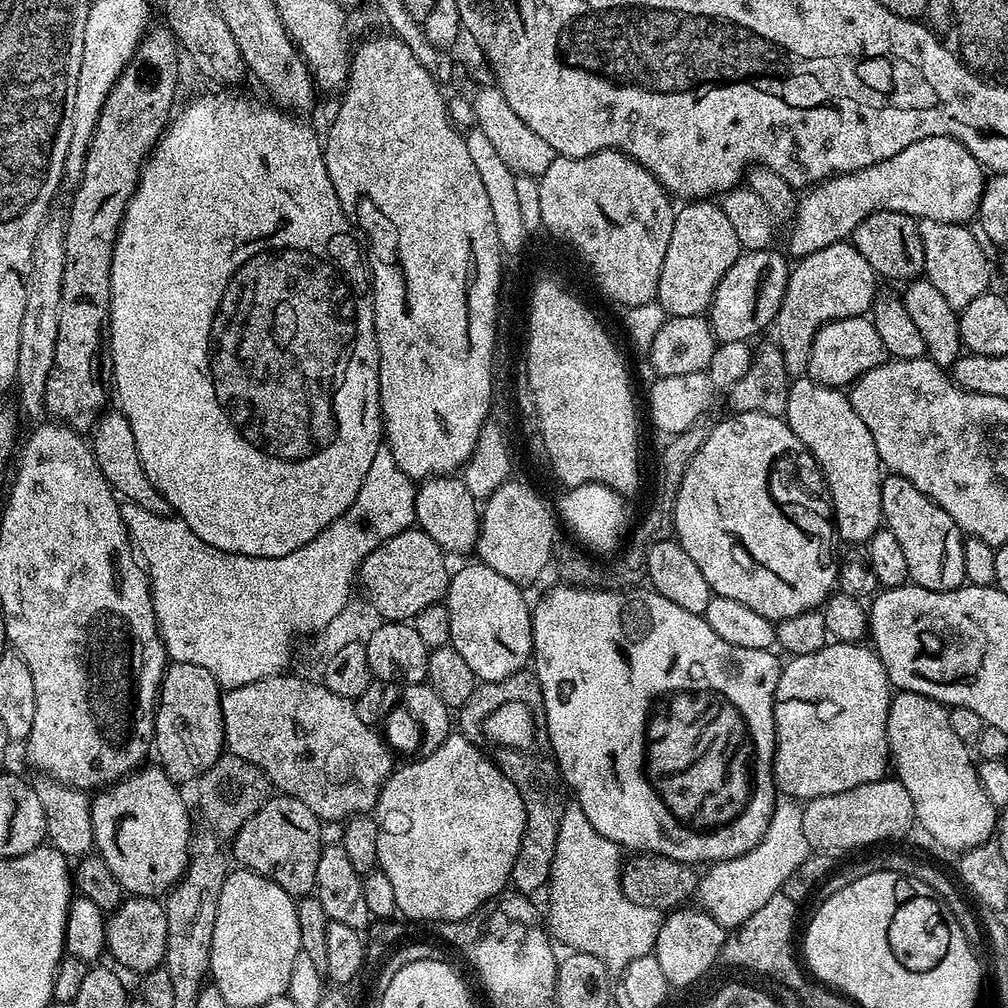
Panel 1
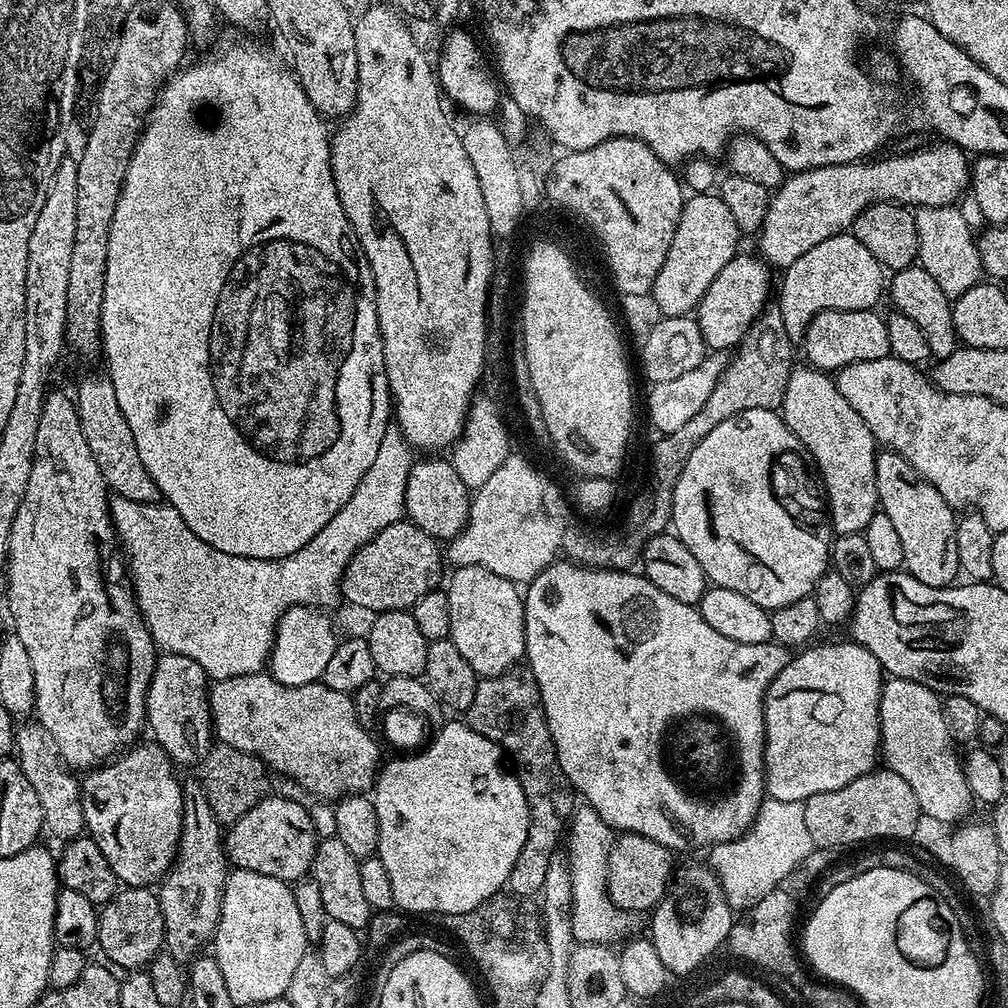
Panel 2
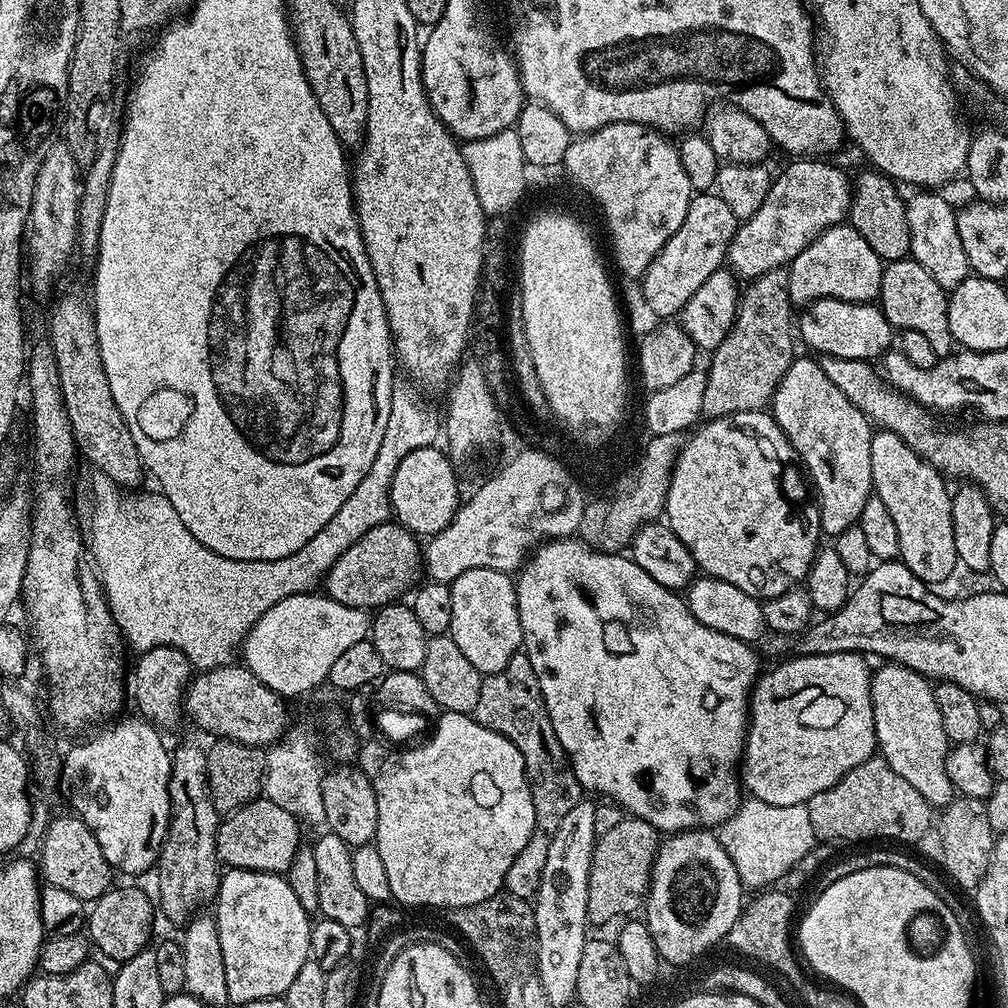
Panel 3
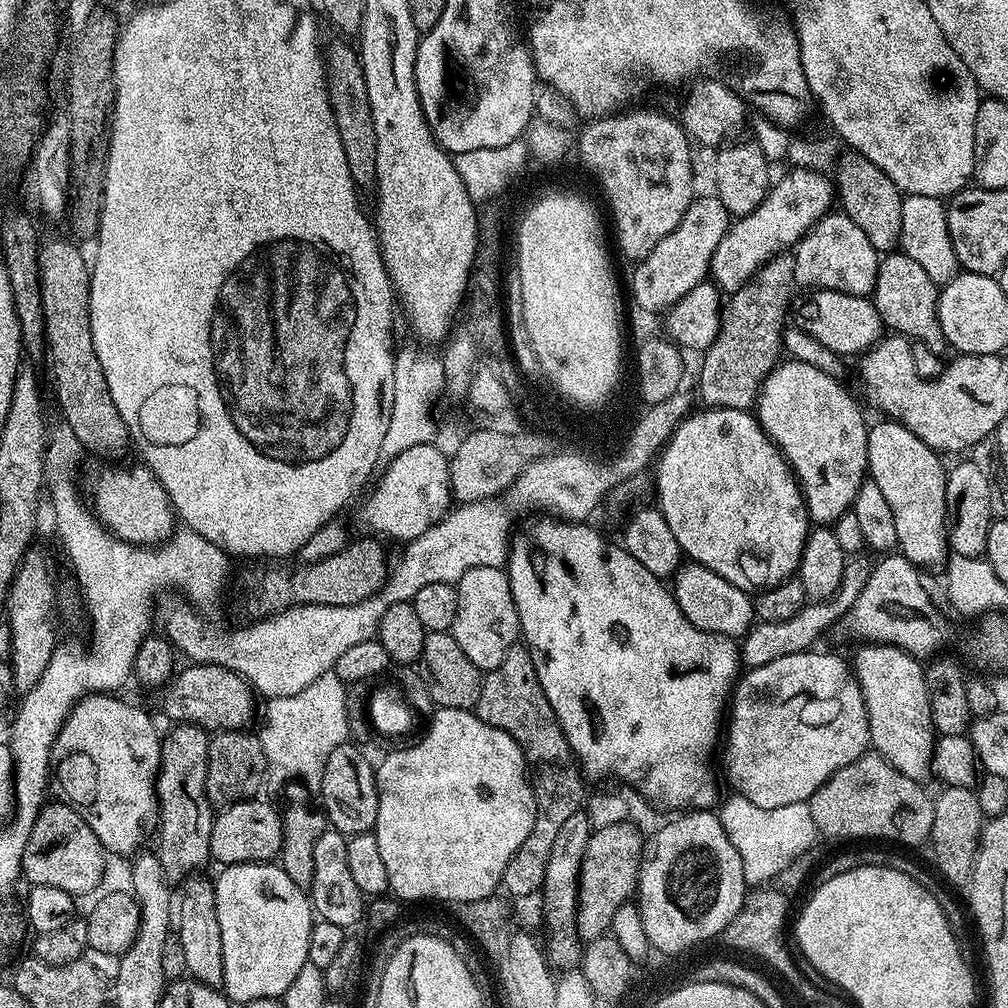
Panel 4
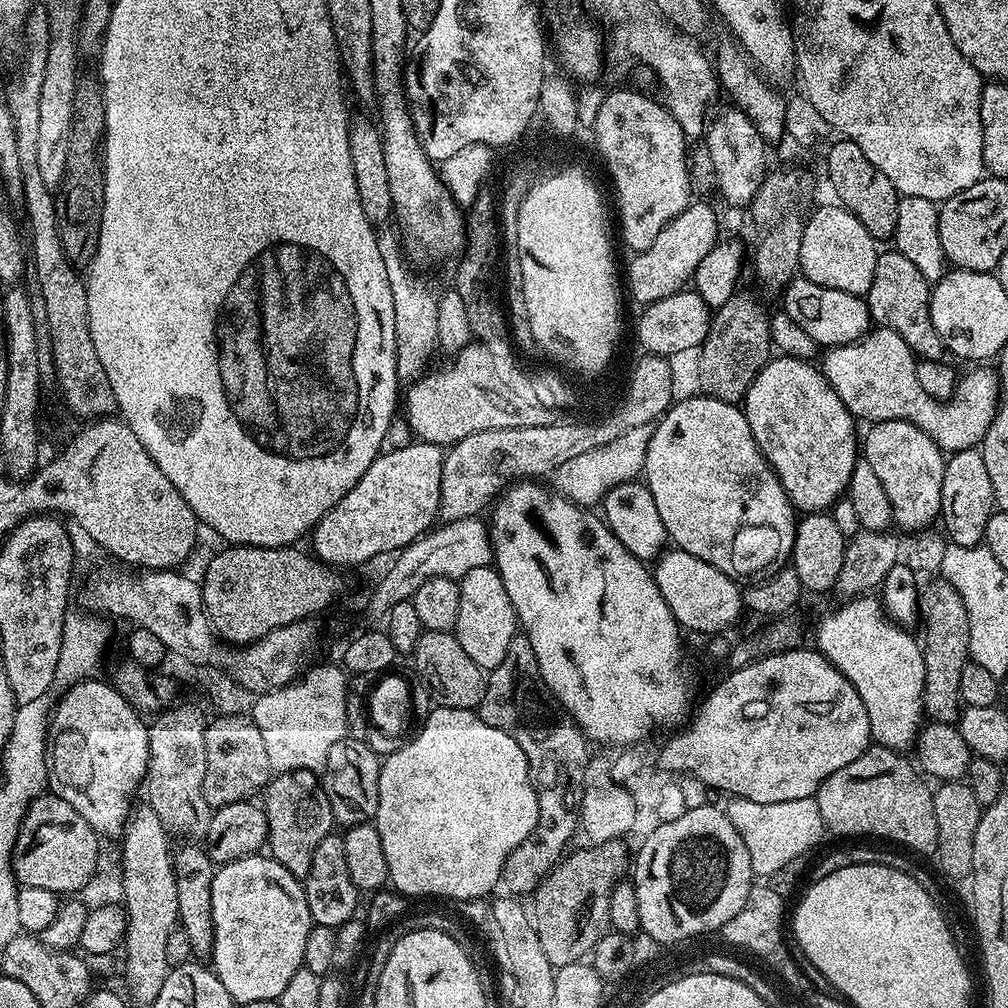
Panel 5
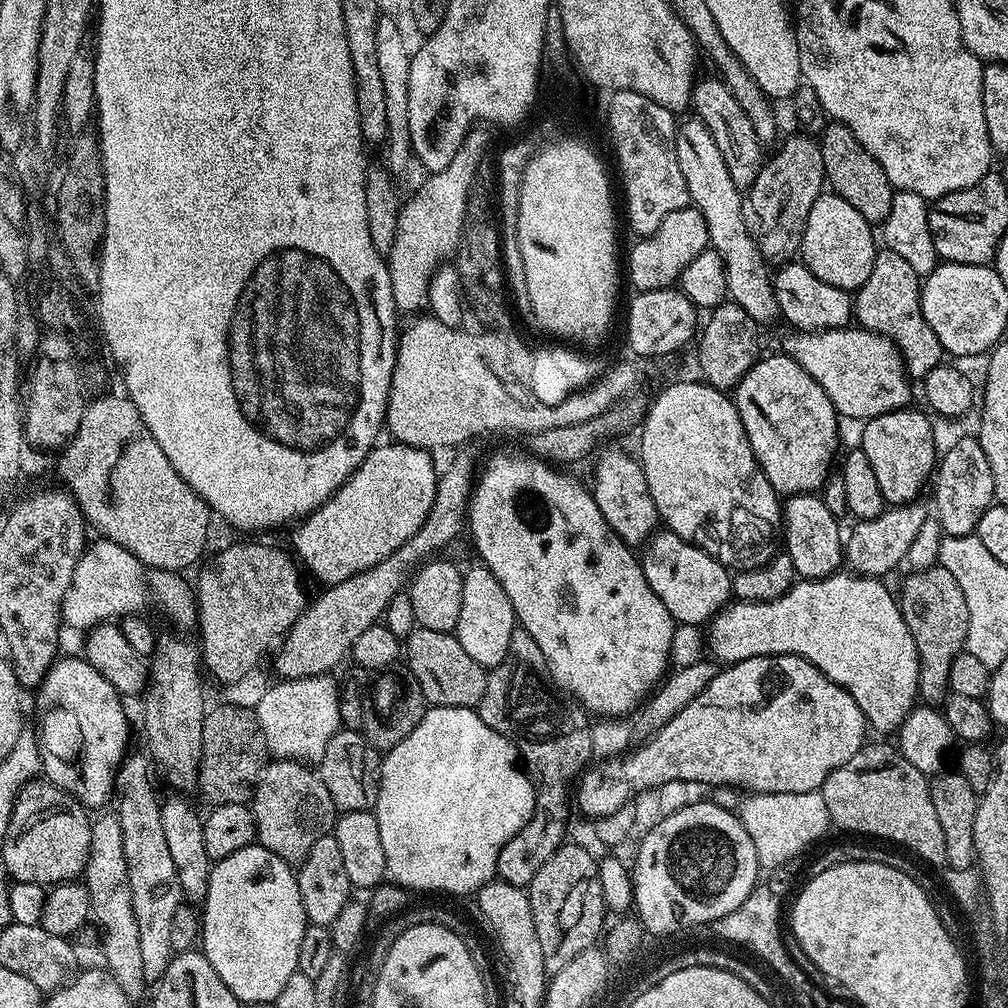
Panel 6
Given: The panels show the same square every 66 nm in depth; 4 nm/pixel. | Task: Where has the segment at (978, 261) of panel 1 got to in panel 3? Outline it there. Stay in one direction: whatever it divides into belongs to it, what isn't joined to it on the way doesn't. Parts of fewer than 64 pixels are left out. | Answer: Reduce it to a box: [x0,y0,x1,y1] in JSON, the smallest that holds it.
[906,190,972,290]

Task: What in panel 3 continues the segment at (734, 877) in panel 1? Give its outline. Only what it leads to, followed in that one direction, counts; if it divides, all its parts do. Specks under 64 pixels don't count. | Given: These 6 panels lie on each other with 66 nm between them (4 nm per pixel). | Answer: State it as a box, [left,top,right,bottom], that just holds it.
[718,799,818,890]

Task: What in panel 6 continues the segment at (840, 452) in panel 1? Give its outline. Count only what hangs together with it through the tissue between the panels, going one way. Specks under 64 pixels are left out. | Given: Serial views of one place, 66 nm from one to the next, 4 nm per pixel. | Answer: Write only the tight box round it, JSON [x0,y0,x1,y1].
[734,354,840,498]

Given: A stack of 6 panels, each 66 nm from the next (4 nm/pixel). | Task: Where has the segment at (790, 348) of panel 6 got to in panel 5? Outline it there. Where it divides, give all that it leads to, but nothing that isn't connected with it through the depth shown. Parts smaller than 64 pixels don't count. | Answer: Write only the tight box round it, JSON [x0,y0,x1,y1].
[823,327,1000,454]

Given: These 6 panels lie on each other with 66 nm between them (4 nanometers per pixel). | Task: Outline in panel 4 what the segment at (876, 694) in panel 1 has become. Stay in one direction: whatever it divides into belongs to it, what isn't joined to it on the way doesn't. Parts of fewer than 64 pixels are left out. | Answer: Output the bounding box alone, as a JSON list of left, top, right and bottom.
[724,651,869,810]

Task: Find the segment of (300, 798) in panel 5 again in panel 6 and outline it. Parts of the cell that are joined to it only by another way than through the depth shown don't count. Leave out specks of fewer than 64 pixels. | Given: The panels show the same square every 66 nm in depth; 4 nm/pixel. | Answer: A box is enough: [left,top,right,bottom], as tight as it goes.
[250,759,338,866]

